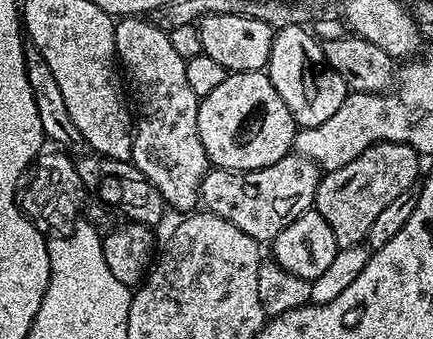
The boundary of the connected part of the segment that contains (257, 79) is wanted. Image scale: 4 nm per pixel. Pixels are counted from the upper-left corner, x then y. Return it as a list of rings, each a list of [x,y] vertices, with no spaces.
[[[265,72],[231,73],[212,91],[212,95],[201,98],[198,102],[196,123],[200,127],[200,143],[204,143],[204,151],[210,159],[211,166],[219,169],[259,169],[268,167],[280,159],[291,156],[294,147],[296,126],[292,111],[288,111],[288,103],[280,99],[280,91],[272,87],[269,76]]]

